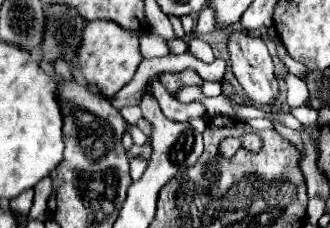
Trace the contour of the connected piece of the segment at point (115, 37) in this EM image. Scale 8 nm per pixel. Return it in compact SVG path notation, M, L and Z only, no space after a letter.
M90 21L82 35L82 45L78 55L70 63L74 79L84 79L86 83L94 83L108 97L118 93L128 81L132 81L138 65L142 63L138 33L120 27L114 21Z

